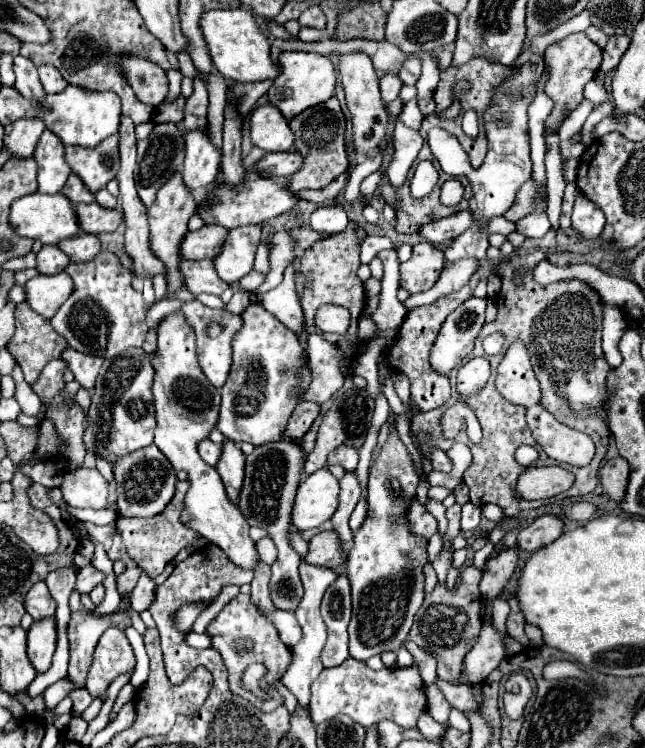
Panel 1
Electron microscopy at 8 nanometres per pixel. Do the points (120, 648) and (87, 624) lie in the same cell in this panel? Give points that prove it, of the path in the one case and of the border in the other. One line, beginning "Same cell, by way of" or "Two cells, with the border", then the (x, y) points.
Two cells, with the border (85, 688), (88, 669), (92, 664), (96, 645), (98, 645), (102, 635), (112, 627), (124, 630)

